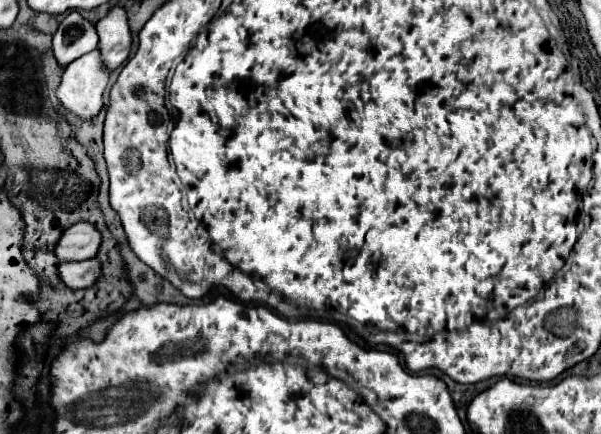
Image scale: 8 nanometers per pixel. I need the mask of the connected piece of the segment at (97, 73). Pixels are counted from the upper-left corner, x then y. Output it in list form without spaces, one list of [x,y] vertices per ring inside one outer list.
[[[91,51],[73,61],[57,87],[57,99],[63,109],[79,119],[93,119],[103,109],[103,91],[109,73],[103,71],[99,51]]]

